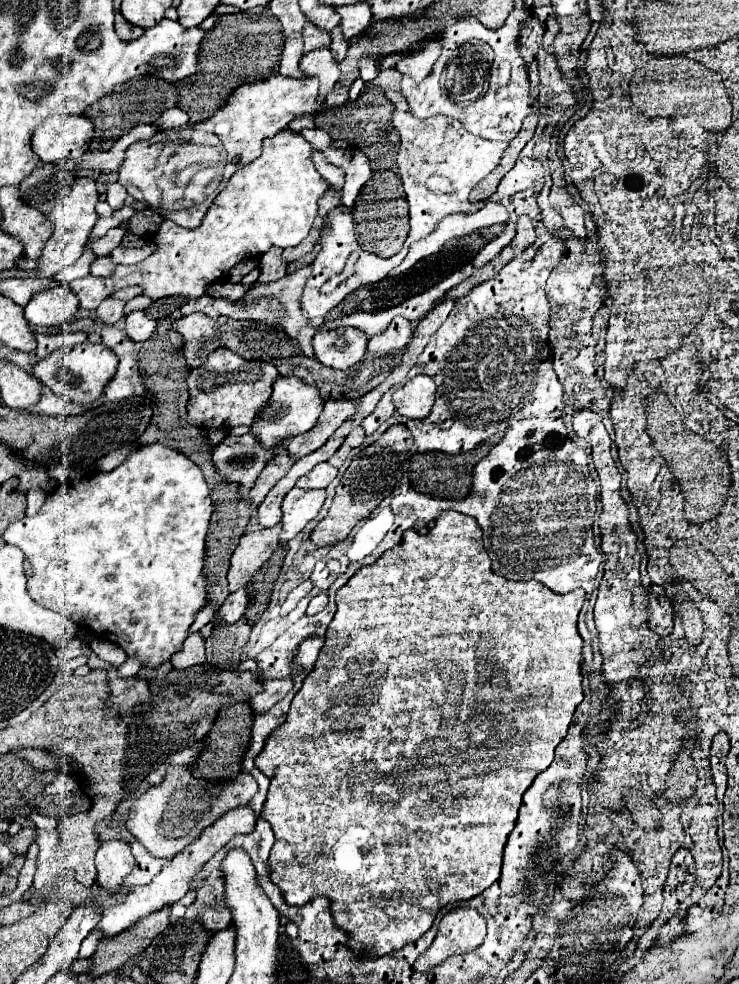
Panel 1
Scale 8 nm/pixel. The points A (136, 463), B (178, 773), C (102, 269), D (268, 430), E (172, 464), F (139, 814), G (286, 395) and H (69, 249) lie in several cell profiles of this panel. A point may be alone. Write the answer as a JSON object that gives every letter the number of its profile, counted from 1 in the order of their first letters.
{"A":1,"B":2,"C":3,"D":4,"E":1,"F":2,"G":4,"H":5}

